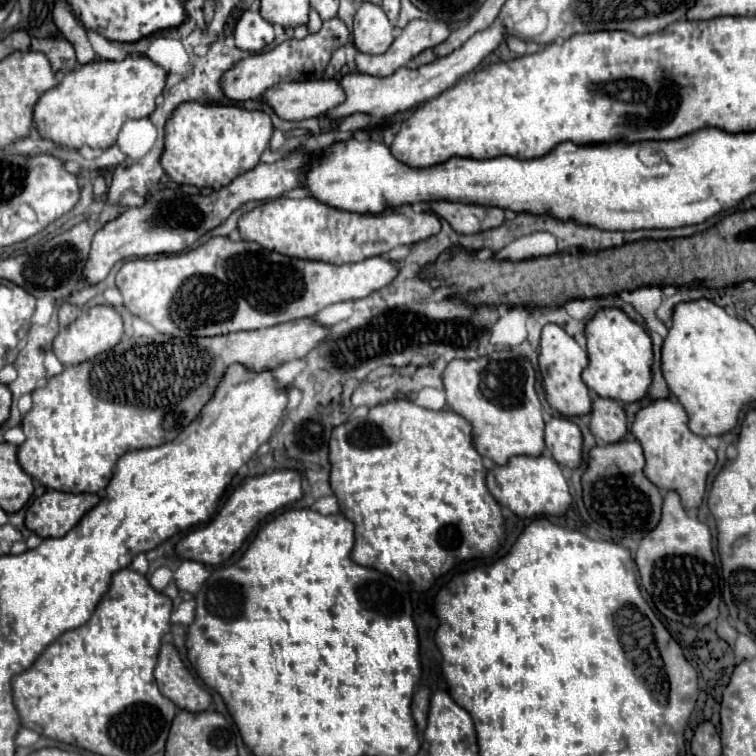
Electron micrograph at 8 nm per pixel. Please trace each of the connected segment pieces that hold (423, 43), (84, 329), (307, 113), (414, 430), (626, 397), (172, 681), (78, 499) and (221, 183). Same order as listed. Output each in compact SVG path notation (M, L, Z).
M414 19L402 29L402 33L394 39L394 43L386 53L366 55L356 51L354 55L356 71L376 75L376 77L392 75L396 69L404 67L412 57L416 57L424 49L442 43L450 35L450 31L452 29L446 23Z
M108 305L90 307L74 323L60 329L60 333L56 335L56 339L52 343L52 351L60 359L62 365L78 365L78 363L84 363L84 361L96 357L98 353L110 351L120 341L122 333L124 333L122 317L112 307L108 307Z
M318 79L300 83L280 83L268 89L262 99L276 111L278 117L288 121L300 121L310 117L320 117L340 105L346 99L340 81Z
M392 399L388 403L370 407L370 411L364 419L348 419L348 423L342 423L340 427L336 427L336 431L332 431L332 439L328 443L328 449L330 449L330 453L328 453L330 487L338 499L342 515L348 517L350 521L354 521L354 547L350 551L350 557L358 565L372 567L380 573L390 575L396 581L402 581L402 583L408 583L420 591L426 591L432 587L432 583L440 575L448 573L456 563L460 563L464 559L480 557L480 555L490 557L498 551L498 547L504 539L504 517L502 517L500 505L494 501L494 497L490 495L490 491L486 487L486 467L482 465L482 457L478 455L478 451L472 445L472 427L458 413L454 413L454 411L430 411L430 409L414 405L412 401Z
M598 309L584 329L588 347L588 367L582 371L582 379L588 389L600 397L618 399L622 403L638 401L646 395L652 383L652 341L642 325L632 321L622 309Z
M162 643L154 677L160 687L160 693L168 697L178 709L200 713L206 711L212 703L210 693L196 683L172 643Z
M46 491L44 495L36 497L32 501L32 505L26 509L26 527L42 539L46 539L46 537L64 537L80 521L80 517L86 511L90 511L98 501L100 501L100 497L92 495L92 493L72 495L72 493L60 493L60 491Z
M200 101L180 103L164 125L164 151L160 165L178 185L188 183L200 189L220 189L260 163L260 155L270 143L272 129L274 127L266 111Z

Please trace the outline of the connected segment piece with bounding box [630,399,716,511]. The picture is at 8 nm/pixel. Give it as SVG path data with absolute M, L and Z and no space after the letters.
M656 399L634 415L630 431L644 449L646 477L658 489L676 491L684 503L684 509L698 509L706 491L706 477L716 465L716 451L708 447L708 443L700 435L688 429L688 415L684 407L672 399Z

